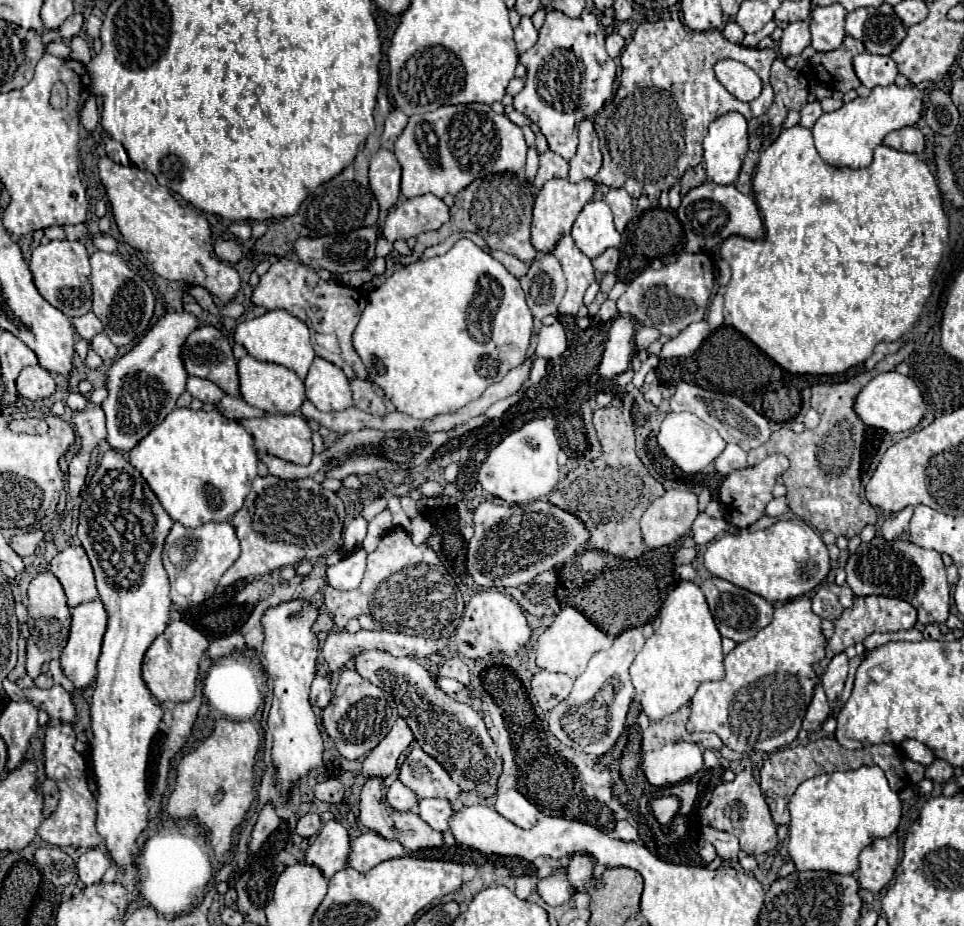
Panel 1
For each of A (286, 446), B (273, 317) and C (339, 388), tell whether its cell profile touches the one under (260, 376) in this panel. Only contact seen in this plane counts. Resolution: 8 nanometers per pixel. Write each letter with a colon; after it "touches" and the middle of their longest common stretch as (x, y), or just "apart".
A: touches (281, 413)
B: touches (276, 363)
C: touches (304, 388)

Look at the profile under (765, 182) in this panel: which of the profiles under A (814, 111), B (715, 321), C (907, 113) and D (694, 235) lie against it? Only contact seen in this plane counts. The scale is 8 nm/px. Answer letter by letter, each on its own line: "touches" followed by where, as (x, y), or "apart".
A: touches (804, 127)
B: touches (724, 306)
C: touches (843, 165)
D: touches (743, 235)

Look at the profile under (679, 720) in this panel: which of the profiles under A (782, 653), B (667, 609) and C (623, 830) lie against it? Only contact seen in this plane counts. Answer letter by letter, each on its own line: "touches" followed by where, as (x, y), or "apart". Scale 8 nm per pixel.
A: touches (688, 720)
B: touches (670, 713)
C: apart

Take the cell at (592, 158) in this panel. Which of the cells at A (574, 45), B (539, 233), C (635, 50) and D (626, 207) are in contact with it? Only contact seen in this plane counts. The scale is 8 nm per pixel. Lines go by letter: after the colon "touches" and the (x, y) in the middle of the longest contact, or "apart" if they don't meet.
A: touches (577, 136)
B: touches (578, 181)
C: touches (599, 148)
D: apart

